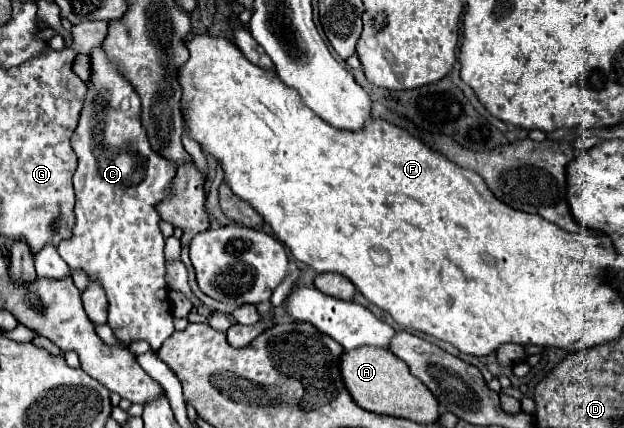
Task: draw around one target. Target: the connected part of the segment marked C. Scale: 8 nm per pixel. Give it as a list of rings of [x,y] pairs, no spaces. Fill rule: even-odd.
[[[96,45],[90,51],[90,81],[86,83],[86,89],[78,127],[72,135],[72,149],[78,157],[78,169],[74,173],[76,227],[74,237],[58,245],[58,253],[70,269],[82,269],[88,277],[102,283],[110,301],[108,325],[120,343],[130,345],[132,341],[146,341],[152,351],[158,351],[174,333],[174,317],[170,315],[169,288],[164,281],[164,237],[156,205],[170,197],[176,165],[150,147],[148,133],[140,121],[140,97],[130,81],[120,73],[118,65],[108,59],[102,45]]]

